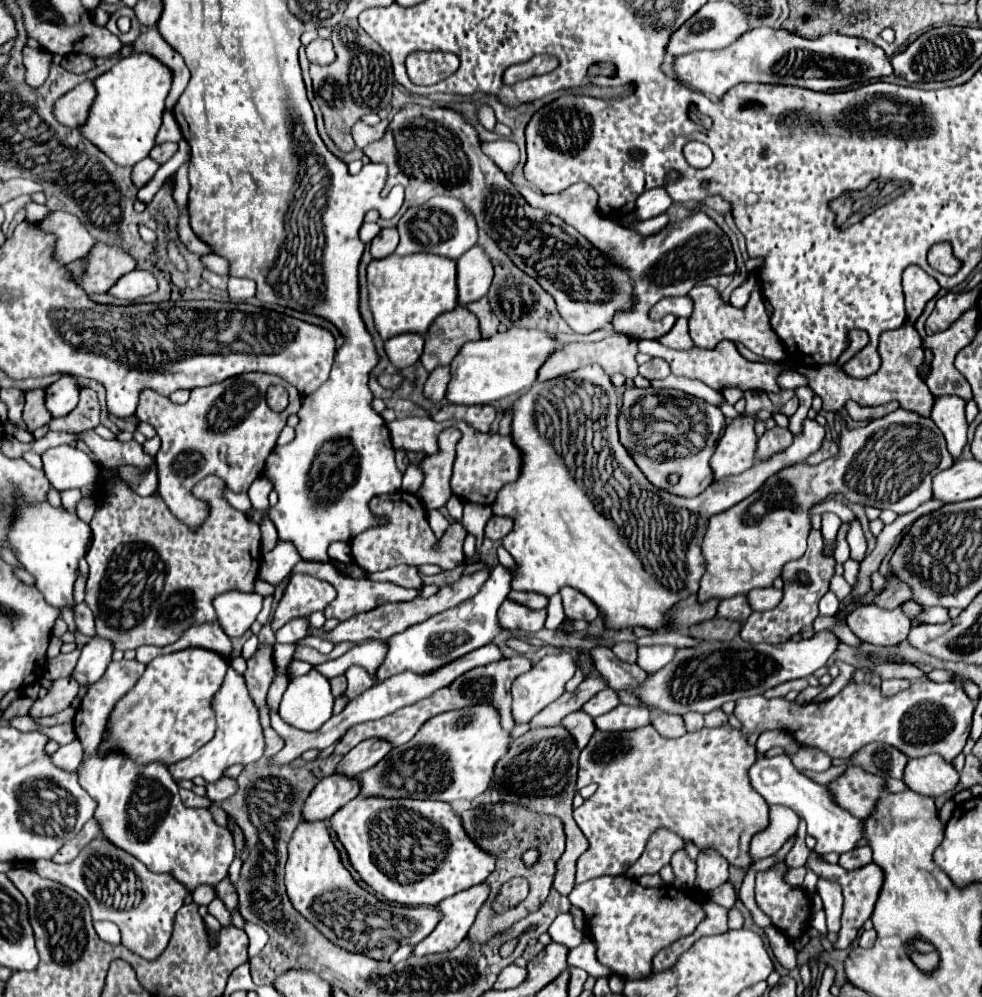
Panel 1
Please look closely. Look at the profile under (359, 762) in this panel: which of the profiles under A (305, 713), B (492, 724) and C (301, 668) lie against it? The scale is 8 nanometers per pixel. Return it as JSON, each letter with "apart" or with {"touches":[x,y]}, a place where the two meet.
{"A":"apart","B":{"touches":[377,763]},"C":"apart"}

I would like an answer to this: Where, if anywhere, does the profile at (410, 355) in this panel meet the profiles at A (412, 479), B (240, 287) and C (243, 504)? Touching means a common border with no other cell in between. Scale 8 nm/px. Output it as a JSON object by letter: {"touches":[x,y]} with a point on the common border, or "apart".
{"A":"apart","B":"apart","C":"apart"}

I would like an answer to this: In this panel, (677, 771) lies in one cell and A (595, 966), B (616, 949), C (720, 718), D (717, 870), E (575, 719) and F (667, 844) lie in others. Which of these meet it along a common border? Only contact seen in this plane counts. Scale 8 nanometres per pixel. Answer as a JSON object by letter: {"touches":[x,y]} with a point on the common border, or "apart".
{"A":"apart","B":{"touches":[599,877]},"C":{"touches":[716,726]},"D":{"touches":[719,852]},"E":{"touches":[589,741]},"F":{"touches":[646,843]}}

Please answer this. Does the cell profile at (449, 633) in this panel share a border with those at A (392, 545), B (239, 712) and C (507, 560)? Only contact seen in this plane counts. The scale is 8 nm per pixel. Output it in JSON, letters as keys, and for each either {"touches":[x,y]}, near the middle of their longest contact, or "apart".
{"A":"apart","B":"apart","C":{"touches":[507,569]}}

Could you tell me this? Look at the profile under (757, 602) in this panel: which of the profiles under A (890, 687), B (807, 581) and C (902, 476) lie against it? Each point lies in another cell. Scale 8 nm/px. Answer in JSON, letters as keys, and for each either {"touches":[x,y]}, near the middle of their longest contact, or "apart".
{"A":"apart","B":{"touches":[773,607]},"C":{"touches":[759,587]}}

